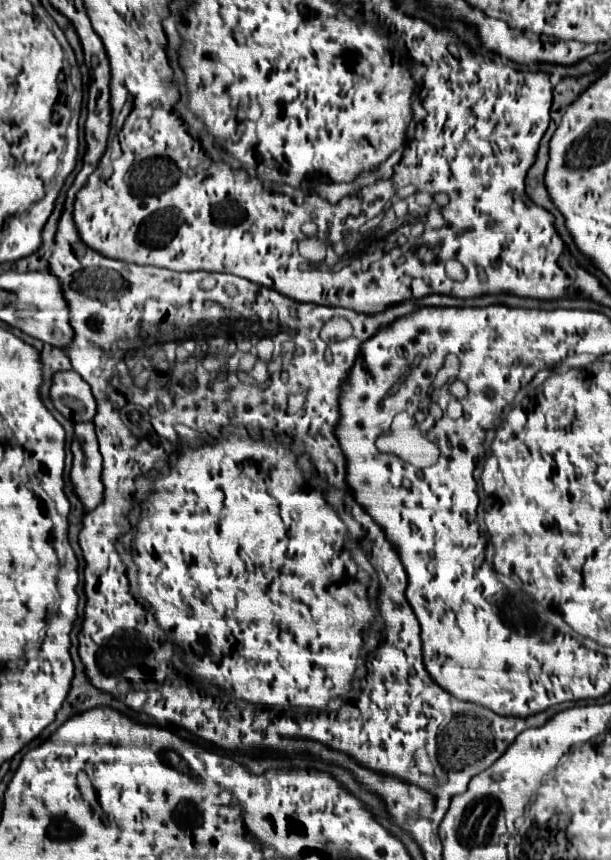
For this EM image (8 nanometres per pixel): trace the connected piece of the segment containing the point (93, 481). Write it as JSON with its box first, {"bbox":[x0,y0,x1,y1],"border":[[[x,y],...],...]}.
{"bbox":[69,422,101,510],"border":[[[91,422],[75,424],[75,438],[71,442],[73,466],[69,472],[73,492],[85,510],[93,510],[101,502],[101,452]]]}

